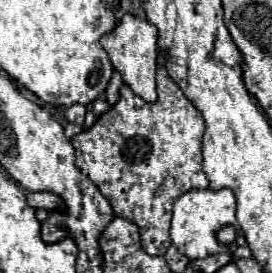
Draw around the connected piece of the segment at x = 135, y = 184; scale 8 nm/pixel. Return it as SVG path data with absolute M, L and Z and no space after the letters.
M158 55L156 79L156 103L146 103L124 85L118 103L94 127L70 139L76 149L76 167L110 201L114 215L138 225L142 247L148 255L164 255L170 247L172 203L186 191L208 187L202 171L202 135L206 129L202 113L166 75L162 55Z

